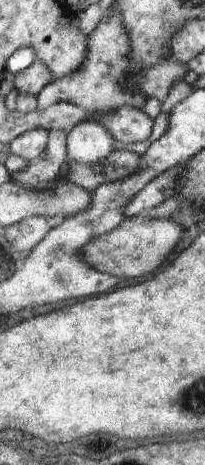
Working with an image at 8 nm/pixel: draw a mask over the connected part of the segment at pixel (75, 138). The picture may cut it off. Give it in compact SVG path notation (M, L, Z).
M82 121L67 132L66 150L70 160L92 164L114 151L113 142L104 127L94 121Z

